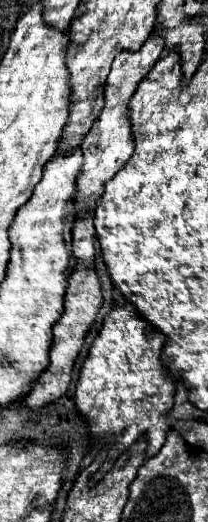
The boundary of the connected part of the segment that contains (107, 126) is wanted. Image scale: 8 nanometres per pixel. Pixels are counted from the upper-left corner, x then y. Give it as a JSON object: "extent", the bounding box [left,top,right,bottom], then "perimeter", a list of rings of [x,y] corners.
{"extent":[74,34,164,218],"perimeter":[[[156,34],[156,36],[150,36],[138,52],[122,52],[114,58],[112,70],[110,70],[106,86],[104,86],[104,108],[80,146],[82,154],[84,154],[84,164],[82,164],[82,172],[76,178],[76,184],[78,184],[76,186],[78,194],[74,194],[76,218],[80,218],[80,214],[84,214],[84,212],[96,210],[96,202],[102,196],[102,184],[106,184],[110,178],[114,178],[114,174],[124,166],[124,162],[134,154],[134,138],[132,138],[130,120],[128,120],[128,104],[130,104],[130,98],[134,96],[138,84],[146,78],[146,74],[154,68],[154,64],[162,56],[162,52],[164,52],[162,42],[164,42],[164,38],[158,38],[158,34]]]}

